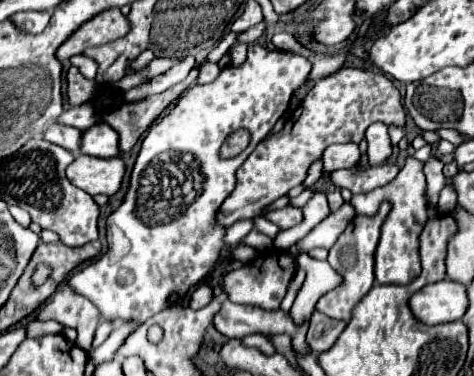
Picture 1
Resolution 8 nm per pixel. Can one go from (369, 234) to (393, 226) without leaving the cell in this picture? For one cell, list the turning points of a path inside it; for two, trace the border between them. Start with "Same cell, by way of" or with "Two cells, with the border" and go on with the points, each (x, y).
Two cells, with the border (376, 284), (374, 257), (377, 244), (379, 243), (381, 226), (391, 211), (391, 203), (389, 202)

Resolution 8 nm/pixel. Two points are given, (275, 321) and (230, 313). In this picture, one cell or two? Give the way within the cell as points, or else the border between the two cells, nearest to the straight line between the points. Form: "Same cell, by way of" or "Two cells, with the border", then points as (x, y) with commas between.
Same cell, by way of (253, 320)

